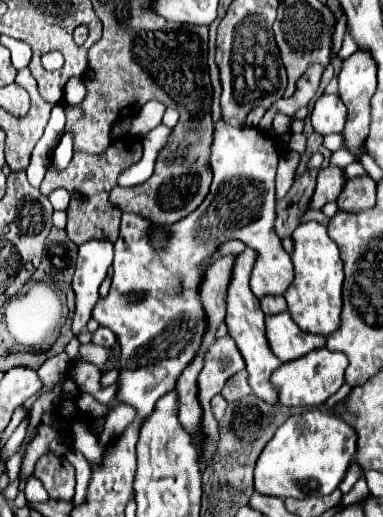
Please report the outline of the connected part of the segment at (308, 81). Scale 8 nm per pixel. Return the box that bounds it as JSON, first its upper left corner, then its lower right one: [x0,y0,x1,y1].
[258,63,324,130]

